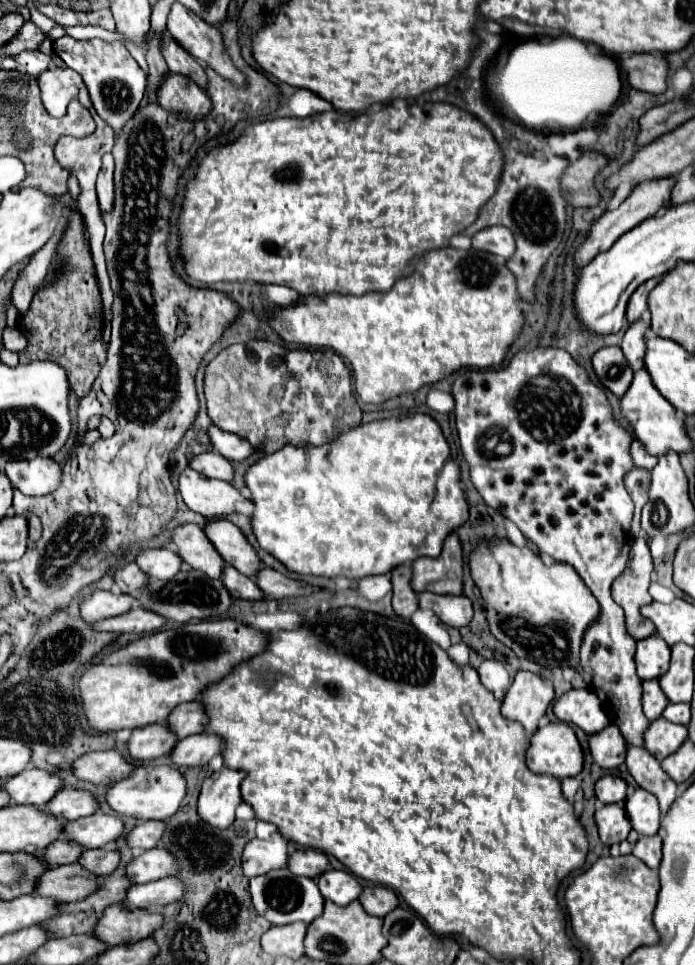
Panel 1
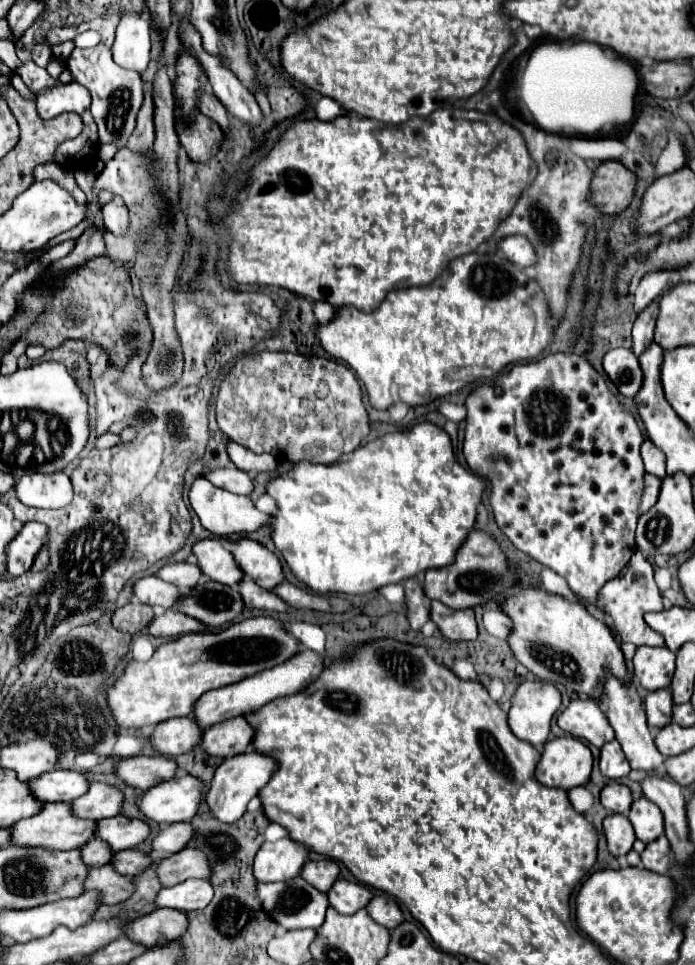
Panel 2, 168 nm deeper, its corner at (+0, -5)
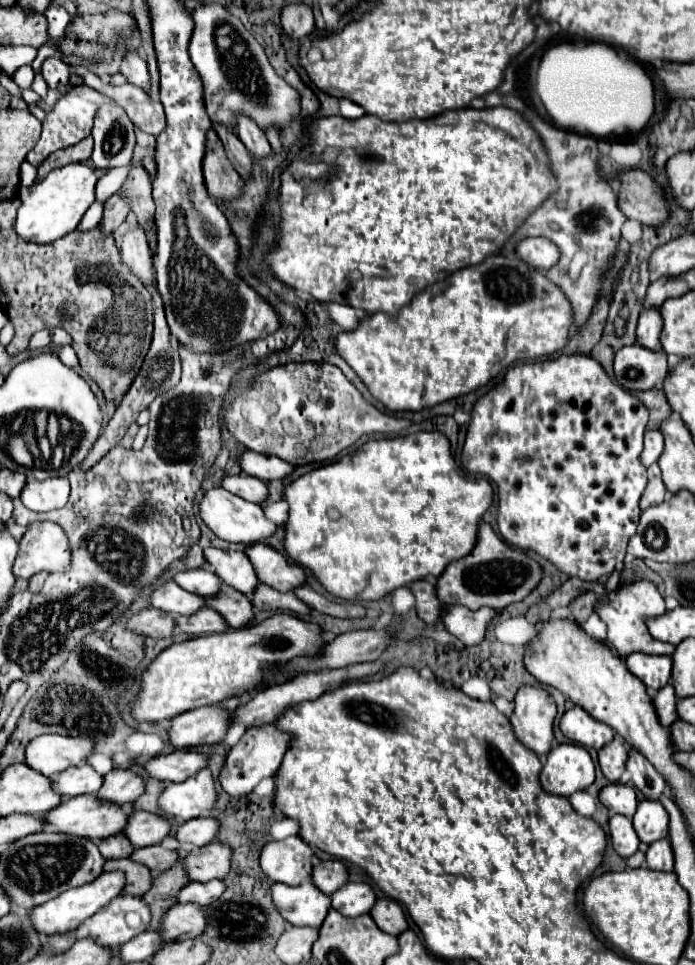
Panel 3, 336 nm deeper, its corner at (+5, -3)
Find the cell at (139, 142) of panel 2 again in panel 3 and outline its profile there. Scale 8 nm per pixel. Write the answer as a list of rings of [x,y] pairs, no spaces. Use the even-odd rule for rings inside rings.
[[[135,159],[133,161],[135,167],[131,169],[127,181],[125,181],[125,189],[127,189],[127,197],[131,201],[131,209],[137,217],[137,223],[141,229],[151,231],[155,227],[155,203],[151,197],[151,177],[147,175],[147,171],[143,169],[143,165]]]

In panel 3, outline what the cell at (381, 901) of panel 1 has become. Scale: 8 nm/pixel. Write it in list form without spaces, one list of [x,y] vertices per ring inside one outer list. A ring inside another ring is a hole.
[[[387,897],[379,899],[375,903],[375,909],[371,911],[371,917],[381,931],[385,931],[389,935],[395,935],[395,937],[409,927],[401,905],[393,899],[387,899]]]

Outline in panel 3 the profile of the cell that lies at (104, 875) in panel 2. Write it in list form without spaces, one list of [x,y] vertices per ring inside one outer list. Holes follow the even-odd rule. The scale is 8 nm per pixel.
[[[115,859],[115,861],[105,863],[105,871],[115,871],[115,869],[121,869],[127,875],[127,885],[123,889],[123,895],[139,895],[141,897],[153,885],[151,871],[133,859]]]

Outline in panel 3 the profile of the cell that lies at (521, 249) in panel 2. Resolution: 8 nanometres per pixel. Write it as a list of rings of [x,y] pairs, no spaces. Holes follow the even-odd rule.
[[[547,237],[523,239],[517,245],[517,255],[537,269],[551,269],[553,265],[557,265],[561,257],[559,247],[553,241],[549,241]]]

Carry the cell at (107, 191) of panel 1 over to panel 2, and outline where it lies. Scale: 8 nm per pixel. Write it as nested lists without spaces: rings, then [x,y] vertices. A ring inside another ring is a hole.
[[[112,195],[112,201],[102,207],[102,221],[110,233],[124,235],[128,229],[128,209],[124,207],[120,195]]]

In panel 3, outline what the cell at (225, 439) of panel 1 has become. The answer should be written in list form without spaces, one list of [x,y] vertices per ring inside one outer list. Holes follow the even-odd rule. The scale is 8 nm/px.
[[[245,451],[241,457],[241,469],[247,475],[257,477],[261,481],[275,481],[275,479],[285,479],[289,473],[293,473],[295,467],[287,461],[281,461],[279,457]]]

